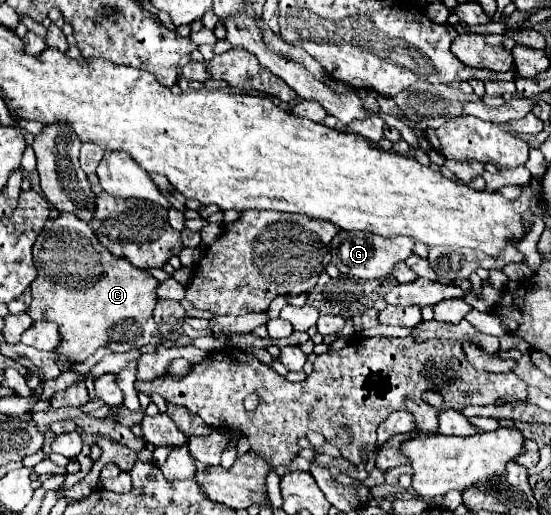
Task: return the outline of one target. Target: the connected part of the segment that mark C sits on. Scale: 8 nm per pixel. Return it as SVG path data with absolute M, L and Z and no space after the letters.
M59 213L55 219L49 219L39 233L39 241L33 245L33 261L37 267L37 279L31 283L31 303L27 315L33 321L55 321L59 325L59 335L63 343L57 347L59 359L69 363L83 363L99 347L109 347L115 353L125 353L129 349L139 349L143 345L167 345L173 347L173 341L167 341L159 335L159 329L153 321L153 307L157 303L155 285L147 271L133 267L129 261L123 261L111 255L95 237L91 227L77 219L75 215Z

